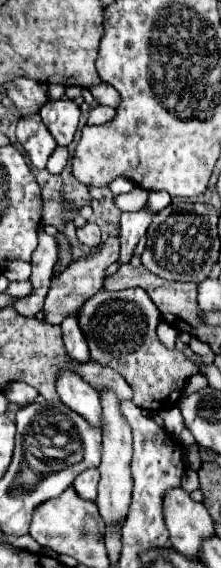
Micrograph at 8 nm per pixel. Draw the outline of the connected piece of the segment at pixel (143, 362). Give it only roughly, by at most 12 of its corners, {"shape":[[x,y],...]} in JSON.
{"shape":[[141,288],[101,290],[77,318],[91,360],[133,402],[175,406],[199,364],[167,350]]}

